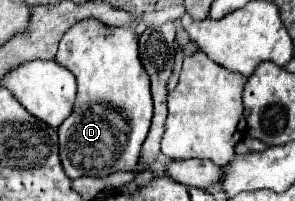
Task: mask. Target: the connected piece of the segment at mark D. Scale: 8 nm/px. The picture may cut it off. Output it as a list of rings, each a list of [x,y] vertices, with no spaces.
[[[81,20],[61,38],[55,62],[73,72],[79,86],[73,114],[59,126],[61,164],[67,176],[105,178],[113,172],[135,172],[153,118],[149,76],[139,60],[135,30],[101,32],[99,20]]]

